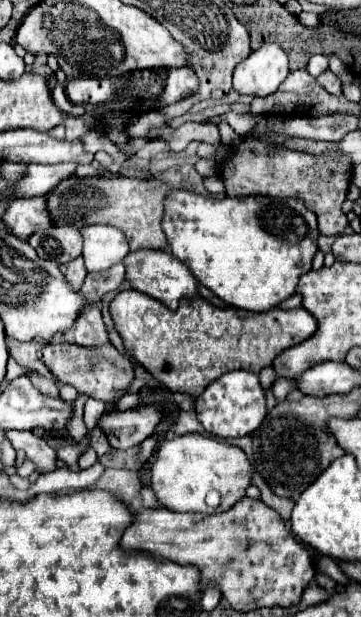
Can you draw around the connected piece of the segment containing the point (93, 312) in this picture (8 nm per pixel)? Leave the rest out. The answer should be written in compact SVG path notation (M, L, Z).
M97 305L87 307L79 315L75 325L63 333L63 339L67 343L81 345L81 347L97 347L101 343L107 343L109 341L109 333L107 333L107 327L103 323L101 309Z

